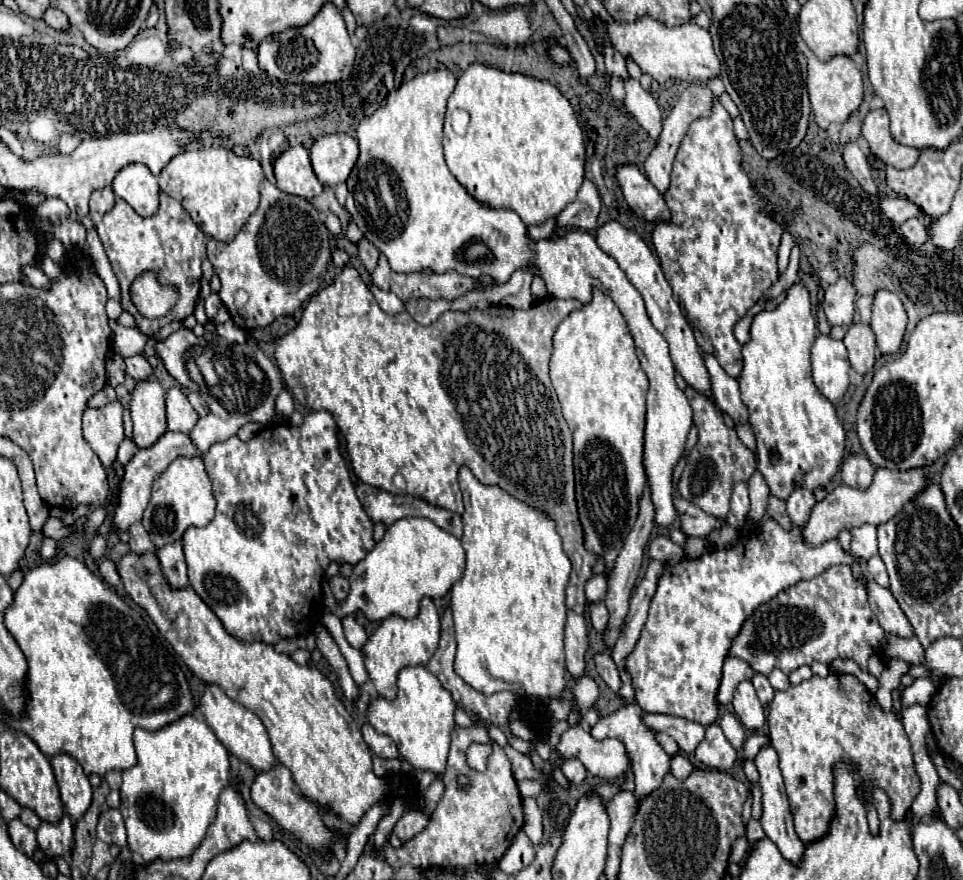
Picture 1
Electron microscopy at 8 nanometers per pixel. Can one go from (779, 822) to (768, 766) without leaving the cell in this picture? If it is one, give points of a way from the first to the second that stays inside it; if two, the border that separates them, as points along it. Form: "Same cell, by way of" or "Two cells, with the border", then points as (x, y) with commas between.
Same cell, by way of (777, 799), (773, 779)

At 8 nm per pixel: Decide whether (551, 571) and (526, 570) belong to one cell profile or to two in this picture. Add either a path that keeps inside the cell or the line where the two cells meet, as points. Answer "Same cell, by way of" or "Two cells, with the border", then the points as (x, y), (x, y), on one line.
Same cell, by way of (534, 567)

